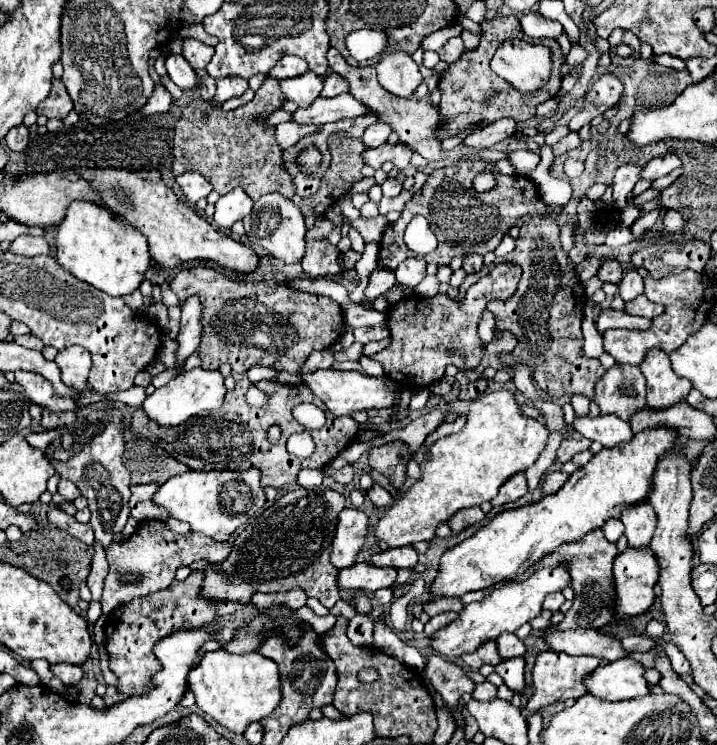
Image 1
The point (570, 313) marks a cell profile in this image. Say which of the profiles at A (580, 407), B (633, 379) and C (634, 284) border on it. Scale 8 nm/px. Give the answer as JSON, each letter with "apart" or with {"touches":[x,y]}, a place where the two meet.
{"A":{"touches":[583,395]},"B":{"touches":[595,385]},"C":"apart"}

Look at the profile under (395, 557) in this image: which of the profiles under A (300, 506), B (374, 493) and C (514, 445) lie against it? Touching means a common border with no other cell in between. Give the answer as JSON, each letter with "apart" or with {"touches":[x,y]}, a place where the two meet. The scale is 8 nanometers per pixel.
{"A":"apart","B":"apart","C":{"touches":[400,546]}}

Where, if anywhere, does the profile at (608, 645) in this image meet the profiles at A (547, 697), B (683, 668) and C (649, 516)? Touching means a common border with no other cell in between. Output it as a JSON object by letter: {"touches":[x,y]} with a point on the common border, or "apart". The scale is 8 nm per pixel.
{"A":{"touches":[579,655]},"B":"apart","C":"apart"}

